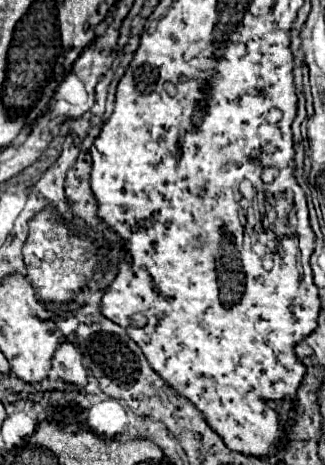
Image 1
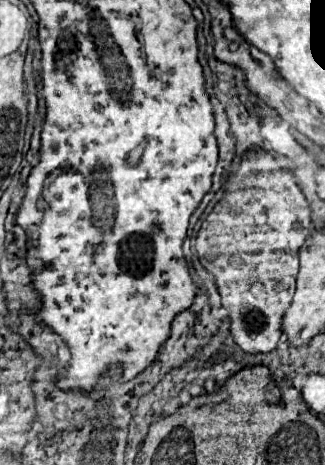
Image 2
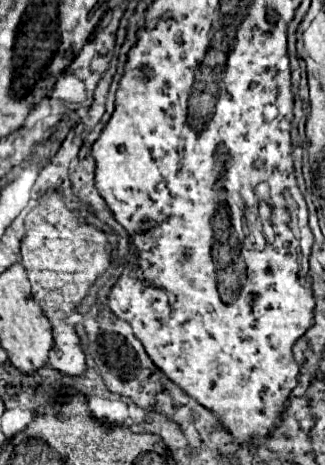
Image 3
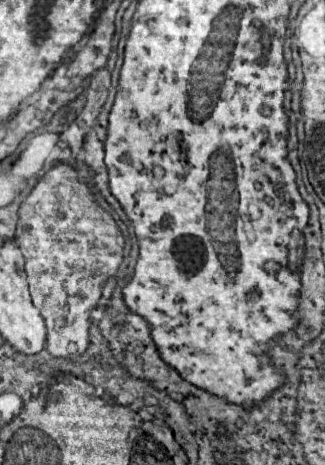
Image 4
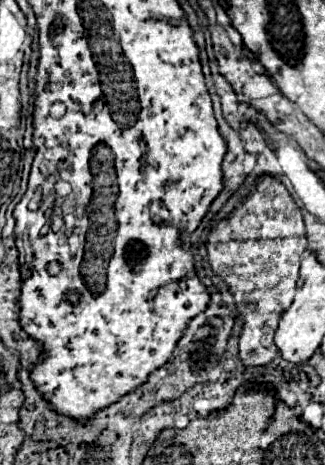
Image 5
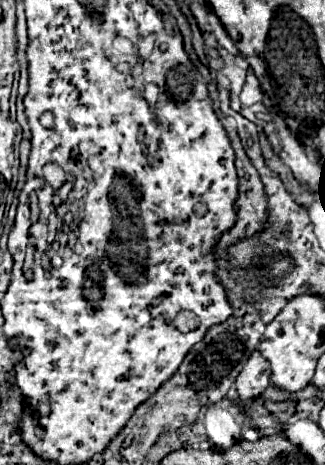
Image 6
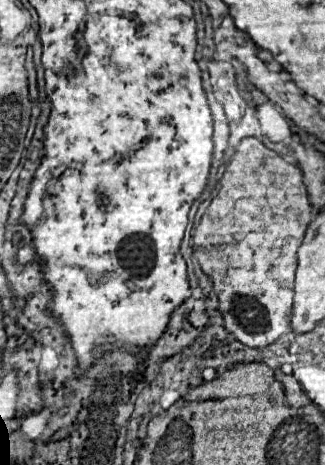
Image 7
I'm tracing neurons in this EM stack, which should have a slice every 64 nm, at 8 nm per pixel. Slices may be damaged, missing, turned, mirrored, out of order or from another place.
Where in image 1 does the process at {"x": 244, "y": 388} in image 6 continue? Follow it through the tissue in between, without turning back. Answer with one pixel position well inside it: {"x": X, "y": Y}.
{"x": 66, "y": 364}

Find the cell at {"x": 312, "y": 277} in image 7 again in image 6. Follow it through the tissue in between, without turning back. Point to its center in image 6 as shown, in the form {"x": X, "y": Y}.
{"x": 293, "y": 342}

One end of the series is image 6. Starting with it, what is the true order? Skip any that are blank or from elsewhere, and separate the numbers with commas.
6, 1, 3, 5, 4, 2, 7

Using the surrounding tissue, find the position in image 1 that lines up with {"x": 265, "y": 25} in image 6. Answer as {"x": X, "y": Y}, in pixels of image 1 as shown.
{"x": 59, "y": 25}

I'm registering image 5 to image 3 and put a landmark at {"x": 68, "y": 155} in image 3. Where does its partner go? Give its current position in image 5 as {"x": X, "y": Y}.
{"x": 256, "y": 155}

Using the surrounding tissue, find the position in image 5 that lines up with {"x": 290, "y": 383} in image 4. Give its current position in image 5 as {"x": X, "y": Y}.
{"x": 34, "y": 383}

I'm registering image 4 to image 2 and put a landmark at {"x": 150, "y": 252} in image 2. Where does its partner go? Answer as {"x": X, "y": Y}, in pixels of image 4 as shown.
{"x": 174, "y": 252}

